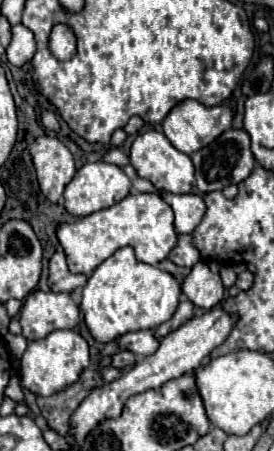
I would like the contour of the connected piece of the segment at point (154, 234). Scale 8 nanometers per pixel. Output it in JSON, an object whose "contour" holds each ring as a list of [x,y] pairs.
{"contour":[[[128,194],[110,208],[82,216],[74,222],[58,224],[56,236],[64,248],[68,270],[84,276],[90,276],[96,266],[124,246],[132,246],[140,262],[156,266],[156,262],[168,256],[178,238],[174,230],[174,214],[170,214],[170,206],[166,206],[156,194]]]}

